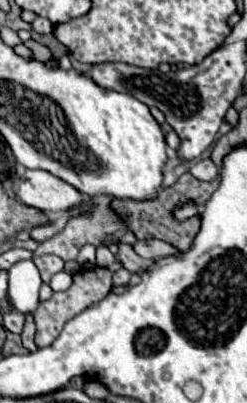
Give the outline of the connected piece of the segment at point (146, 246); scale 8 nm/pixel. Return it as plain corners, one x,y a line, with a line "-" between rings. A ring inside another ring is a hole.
143,239
143,241
135,241
133,249
137,255
141,257
149,257
149,259
159,259
159,257
167,257
167,255
177,255
179,251
175,247
171,247
165,241
159,239

